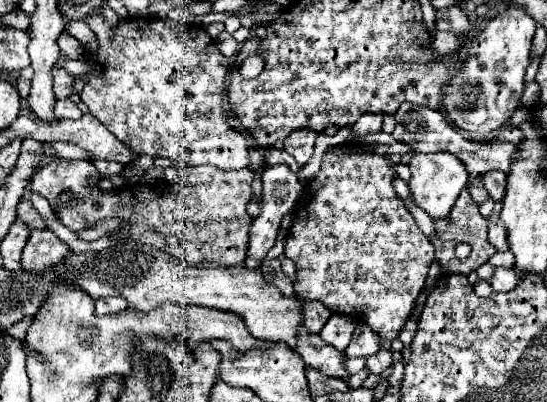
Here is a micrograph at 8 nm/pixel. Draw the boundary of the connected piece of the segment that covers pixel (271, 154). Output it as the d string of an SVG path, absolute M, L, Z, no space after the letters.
M266 149L266 157L264 157L264 169L272 167L272 165L288 165L294 171L300 171L300 165L294 161L294 157L286 151L274 151L274 149Z

